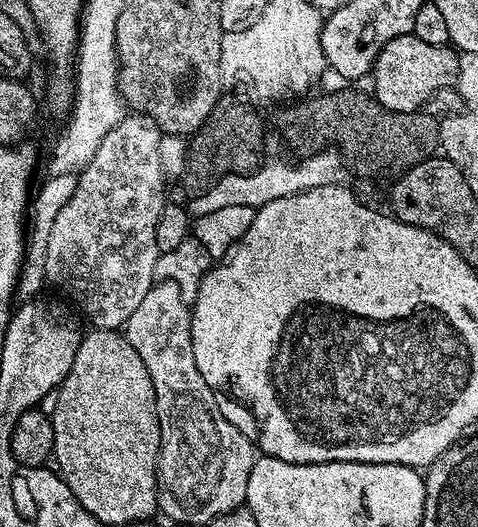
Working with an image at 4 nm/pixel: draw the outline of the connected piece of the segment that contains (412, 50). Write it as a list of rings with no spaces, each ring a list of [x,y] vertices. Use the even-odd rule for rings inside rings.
[[[412,33],[394,36],[378,52],[372,66],[371,93],[382,108],[390,112],[417,113],[442,88],[456,85],[460,54],[451,45],[426,44]]]

